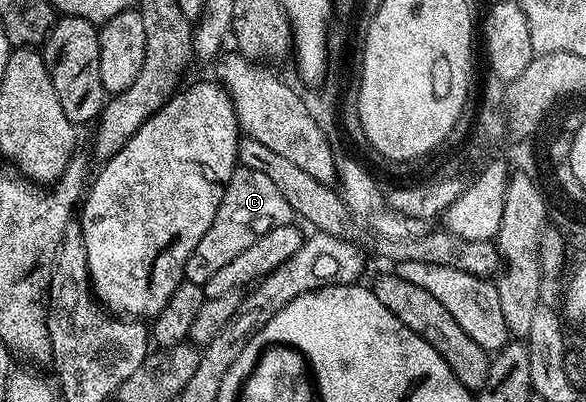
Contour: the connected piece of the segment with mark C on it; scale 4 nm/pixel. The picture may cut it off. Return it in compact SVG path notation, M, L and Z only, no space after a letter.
M237 166L226 185L210 229L206 229L202 241L194 245L194 253L190 253L186 261L185 280L203 285L210 281L210 277L214 277L214 273L218 273L218 269L230 265L230 261L234 261L238 253L246 253L246 249L250 249L250 245L254 245L258 237L270 233L270 229L278 225L293 222L293 219L294 212L290 209L290 201L286 201L286 197L278 193L274 181L270 181L266 173L254 173L254 169Z

